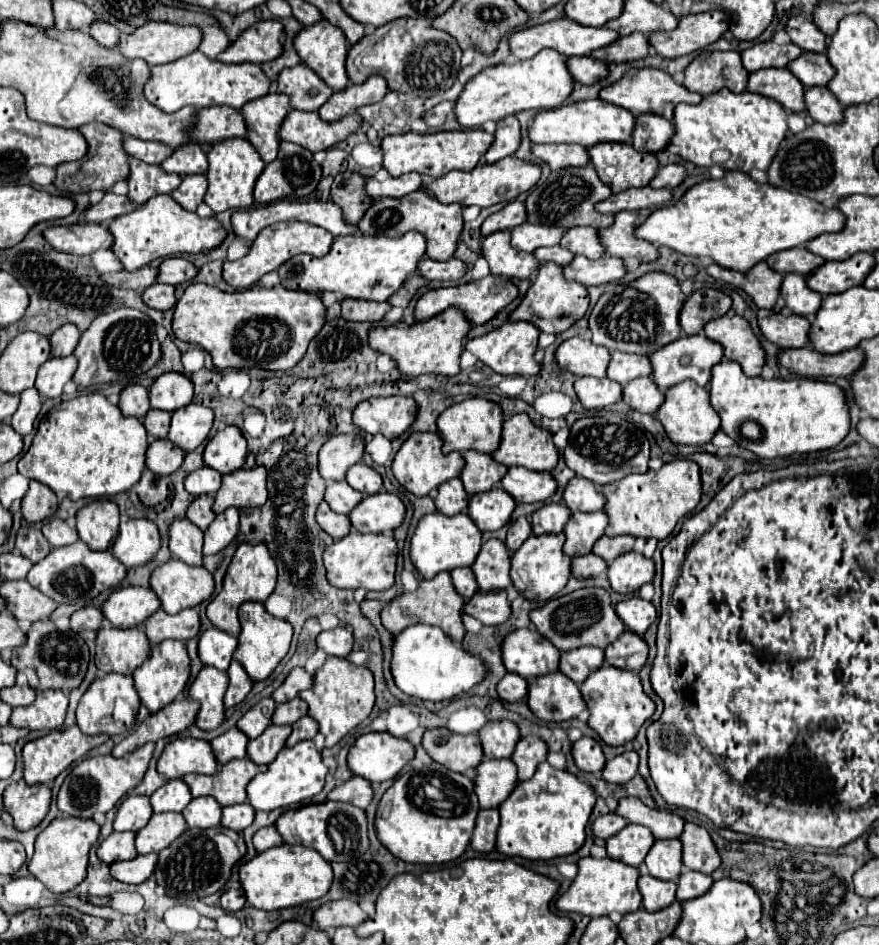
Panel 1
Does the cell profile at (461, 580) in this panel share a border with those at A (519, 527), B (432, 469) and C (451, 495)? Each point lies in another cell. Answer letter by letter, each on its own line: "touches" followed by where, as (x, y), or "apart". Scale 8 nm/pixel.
A: apart
B: apart
C: apart

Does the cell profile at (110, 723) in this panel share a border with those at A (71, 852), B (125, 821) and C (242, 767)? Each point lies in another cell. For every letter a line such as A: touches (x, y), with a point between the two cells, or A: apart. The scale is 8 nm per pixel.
A: apart
B: apart
C: apart

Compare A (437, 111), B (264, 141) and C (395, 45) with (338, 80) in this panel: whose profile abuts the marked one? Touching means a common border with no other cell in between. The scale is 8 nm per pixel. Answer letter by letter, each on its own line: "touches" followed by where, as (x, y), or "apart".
A: apart
B: apart
C: touches (345, 64)

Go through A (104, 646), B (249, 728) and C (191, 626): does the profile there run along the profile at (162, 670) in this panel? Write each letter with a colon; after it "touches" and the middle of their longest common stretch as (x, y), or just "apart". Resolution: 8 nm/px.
A: touches (143, 661)
B: apart
C: touches (169, 639)

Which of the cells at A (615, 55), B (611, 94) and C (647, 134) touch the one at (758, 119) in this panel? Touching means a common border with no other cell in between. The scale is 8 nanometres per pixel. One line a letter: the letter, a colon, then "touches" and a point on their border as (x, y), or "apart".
A: apart
B: touches (686, 103)
C: touches (673, 131)

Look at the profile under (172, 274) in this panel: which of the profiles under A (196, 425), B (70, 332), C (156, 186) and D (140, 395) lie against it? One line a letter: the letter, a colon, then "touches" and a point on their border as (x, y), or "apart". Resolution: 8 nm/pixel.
A: apart
B: apart
C: apart
D: apart

